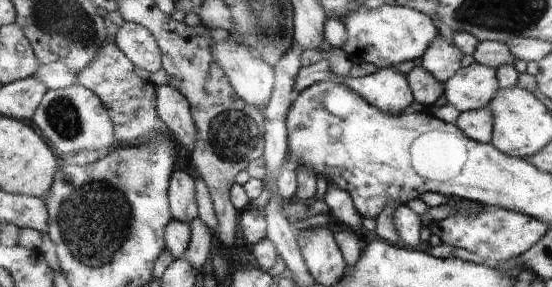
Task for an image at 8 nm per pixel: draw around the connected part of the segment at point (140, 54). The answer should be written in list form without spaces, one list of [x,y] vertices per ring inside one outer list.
[[[125,21],[123,26],[115,30],[114,43],[137,67],[151,72],[157,72],[161,68],[161,53],[157,38],[150,29],[143,25]]]

